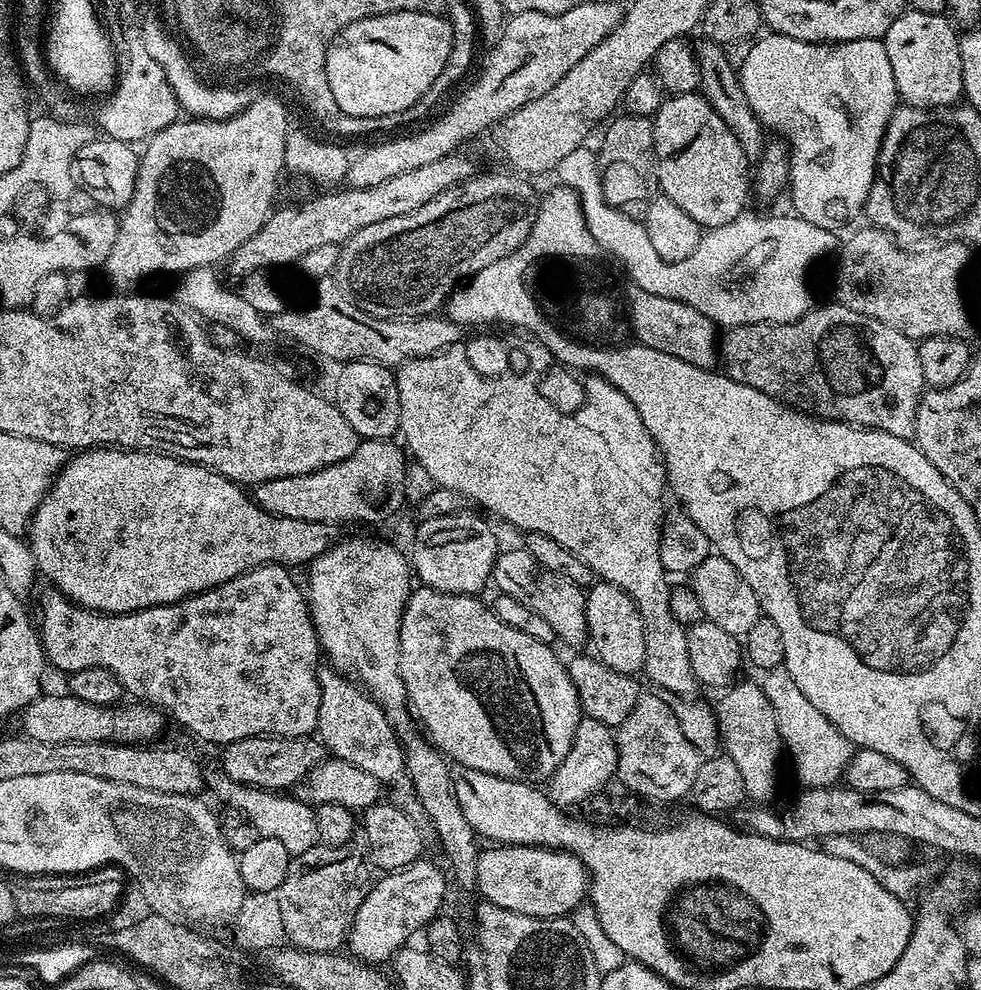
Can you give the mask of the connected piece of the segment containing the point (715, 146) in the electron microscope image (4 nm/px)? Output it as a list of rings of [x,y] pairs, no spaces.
[[[687,92],[681,96],[669,95],[667,99],[660,105],[654,119],[652,120],[652,129],[654,130],[654,150],[656,151],[656,179],[658,188],[663,195],[668,196],[677,204],[682,206],[682,210],[686,210],[686,214],[690,214],[690,218],[694,218],[694,222],[698,222],[701,229],[707,230],[717,228],[718,226],[726,226],[726,222],[734,222],[734,218],[738,218],[749,207],[748,192],[750,196],[750,161],[744,156],[742,146],[738,146],[738,138],[734,138],[734,134],[726,126],[726,122],[722,122],[722,118],[710,106],[710,102],[702,95],[696,92]]]

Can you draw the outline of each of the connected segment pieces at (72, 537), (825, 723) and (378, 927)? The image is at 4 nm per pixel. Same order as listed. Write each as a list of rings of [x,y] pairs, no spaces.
[[[101,446],[99,448],[85,448],[77,451],[76,456],[67,461],[64,467],[61,468],[60,473],[57,474],[56,479],[52,481],[51,486],[48,488],[48,493],[42,498],[42,502],[36,507],[36,513],[32,515],[31,525],[26,533],[26,540],[31,545],[33,558],[36,560],[36,566],[41,577],[44,576],[48,579],[47,583],[60,591],[64,596],[67,596],[69,600],[73,600],[75,604],[81,604],[84,608],[88,608],[91,612],[137,612],[143,608],[161,608],[163,604],[176,604],[180,600],[187,600],[190,596],[196,596],[199,592],[208,592],[212,588],[217,588],[219,584],[225,584],[230,582],[234,578],[238,578],[244,572],[249,572],[251,568],[261,568],[263,564],[282,564],[285,566],[293,566],[292,564],[301,564],[301,566],[307,566],[312,563],[313,560],[317,560],[318,557],[327,552],[330,545],[333,543],[332,532],[333,529],[326,524],[319,524],[318,522],[306,522],[305,520],[291,520],[290,518],[282,518],[281,516],[275,516],[270,514],[266,510],[259,508],[255,502],[255,499],[251,495],[248,496],[243,487],[237,484],[236,481],[226,478],[222,474],[213,472],[212,469],[202,466],[201,464],[195,464],[189,460],[179,460],[177,456],[170,456],[167,452],[141,452],[139,450],[125,450],[117,448],[115,446]]]
[[[784,667],[772,668],[763,673],[762,687],[774,714],[778,718],[778,730],[786,749],[787,759],[792,760],[792,768],[804,788],[831,788],[843,777],[850,762],[854,746],[845,736],[806,699],[806,694],[798,690],[794,678]]]
[[[421,858],[396,872],[381,875],[353,918],[346,941],[347,951],[363,963],[373,966],[383,965],[383,960],[391,961],[419,928],[420,931],[427,929],[441,915],[440,907],[444,904],[448,886],[450,888],[449,877],[441,868],[431,864],[427,858]]]

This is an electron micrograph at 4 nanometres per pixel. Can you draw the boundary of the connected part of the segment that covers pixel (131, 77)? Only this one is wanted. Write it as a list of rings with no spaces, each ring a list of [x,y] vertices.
[[[132,60],[132,68],[127,74],[119,74],[114,87],[108,92],[104,103],[104,112],[100,112],[99,131],[105,137],[129,142],[147,141],[149,136],[158,134],[166,126],[176,123],[182,109],[172,104],[172,92],[163,85],[164,76],[158,76],[160,68],[152,60]]]

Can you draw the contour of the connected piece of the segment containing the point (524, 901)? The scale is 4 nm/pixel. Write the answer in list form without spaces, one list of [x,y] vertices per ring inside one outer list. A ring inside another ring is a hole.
[[[532,844],[488,846],[477,858],[475,891],[487,903],[502,906],[534,918],[567,917],[585,903],[590,877],[584,863],[569,852],[555,848],[535,848]]]

